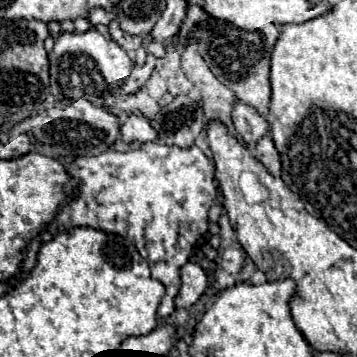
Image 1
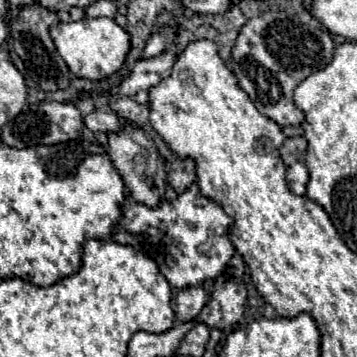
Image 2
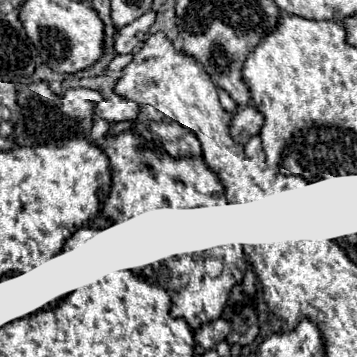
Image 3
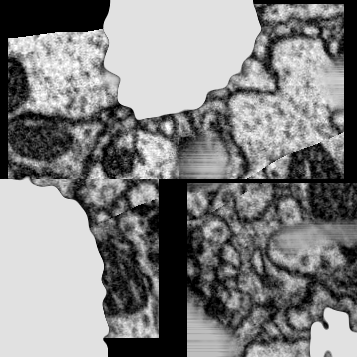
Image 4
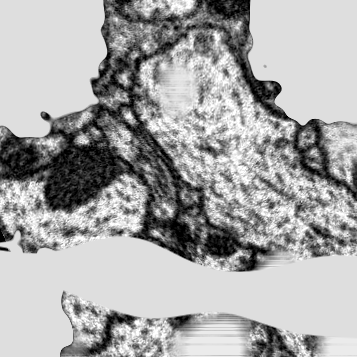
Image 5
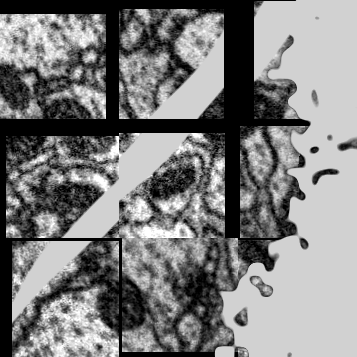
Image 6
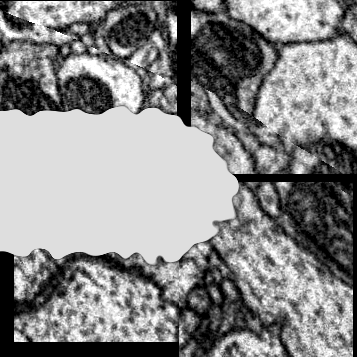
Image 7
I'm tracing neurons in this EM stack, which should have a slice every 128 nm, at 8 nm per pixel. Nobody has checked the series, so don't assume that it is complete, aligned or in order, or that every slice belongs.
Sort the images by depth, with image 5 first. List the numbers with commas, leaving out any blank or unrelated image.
5, 2, 3, 7, 1, 6, 4

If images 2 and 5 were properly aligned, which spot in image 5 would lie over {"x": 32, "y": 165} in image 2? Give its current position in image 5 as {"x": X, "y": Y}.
{"x": 40, "y": 197}

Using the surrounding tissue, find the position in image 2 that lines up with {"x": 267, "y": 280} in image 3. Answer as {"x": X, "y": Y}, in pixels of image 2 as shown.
{"x": 252, "y": 257}

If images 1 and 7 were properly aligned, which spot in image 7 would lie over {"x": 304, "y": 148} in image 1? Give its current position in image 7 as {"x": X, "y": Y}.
{"x": 300, "y": 190}

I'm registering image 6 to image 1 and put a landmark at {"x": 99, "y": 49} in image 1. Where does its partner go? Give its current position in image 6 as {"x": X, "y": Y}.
{"x": 78, "y": 89}

